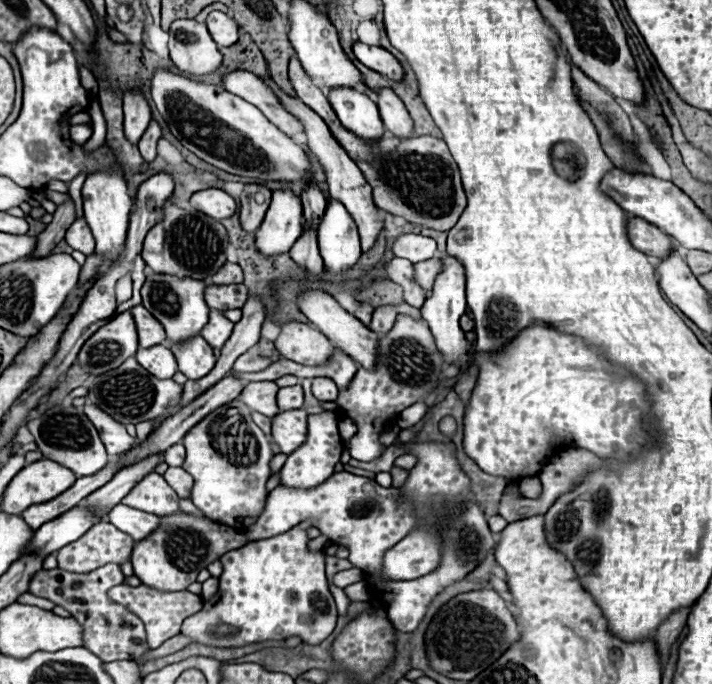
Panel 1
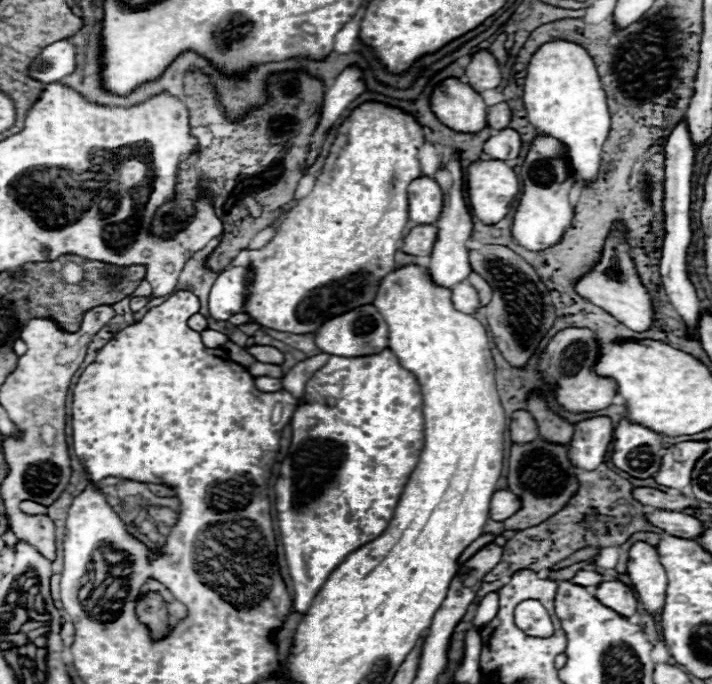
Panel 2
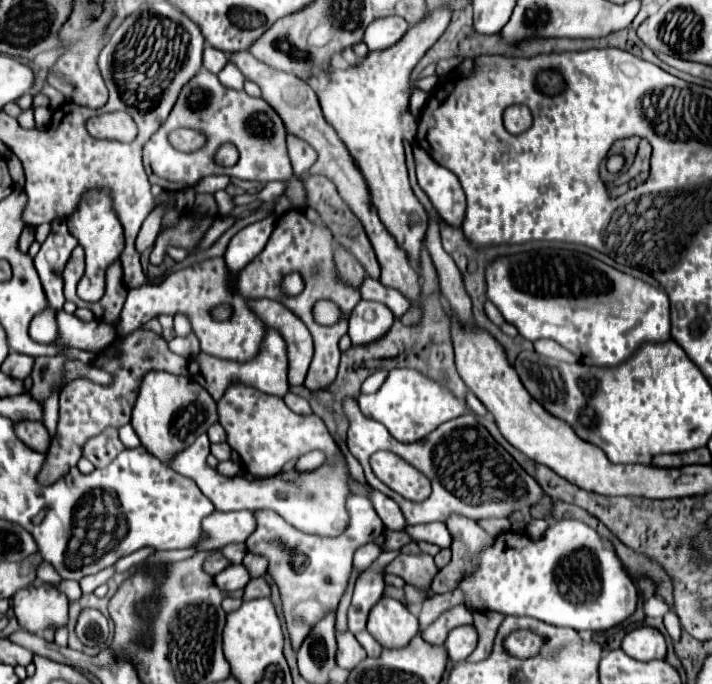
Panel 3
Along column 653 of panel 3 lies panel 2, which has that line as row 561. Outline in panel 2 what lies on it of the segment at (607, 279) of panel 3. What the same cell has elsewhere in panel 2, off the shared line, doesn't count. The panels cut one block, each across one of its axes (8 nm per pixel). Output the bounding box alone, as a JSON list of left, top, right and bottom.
[276,348,424,612]

